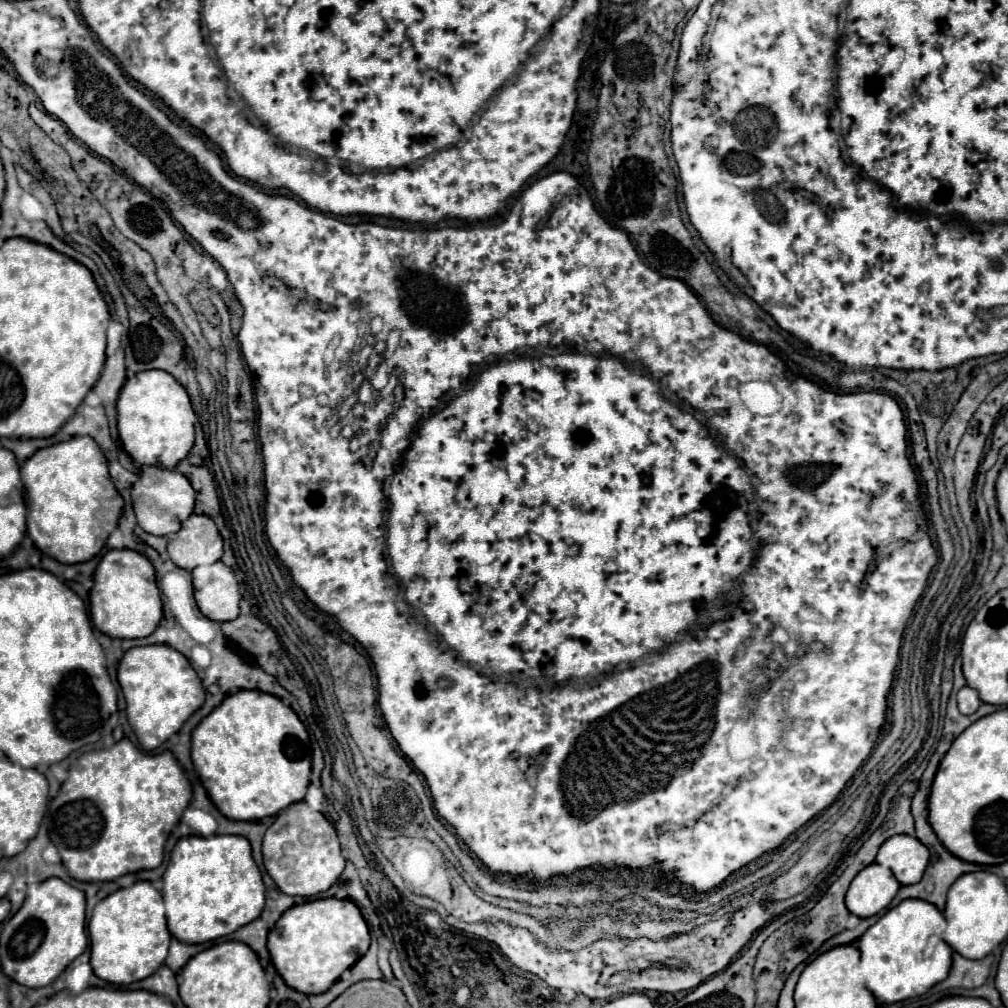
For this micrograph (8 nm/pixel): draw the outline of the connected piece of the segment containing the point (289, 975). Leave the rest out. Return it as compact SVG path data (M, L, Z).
M317 899L293 905L269 931L267 949L283 981L305 995L325 993L345 969L355 965L369 949L369 927L349 899Z

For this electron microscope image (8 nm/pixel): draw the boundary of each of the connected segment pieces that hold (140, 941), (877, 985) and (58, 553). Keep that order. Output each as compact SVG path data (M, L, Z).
M137 881L129 889L119 889L113 895L105 897L95 905L91 921L89 921L89 939L91 939L91 967L93 973L113 985L129 985L153 975L165 961L171 933L167 929L165 905L161 893L149 881Z
M905 899L863 933L857 941L857 973L865 977L867 989L879 1005L891 1005L923 995L949 975L953 951L945 941L941 941L945 927L947 921L937 907L921 899Z
M71 437L69 441L39 449L21 465L21 481L25 487L27 503L27 535L37 549L41 549L45 555L53 557L59 563L75 565L93 559L103 549L107 537L115 531L121 519L123 505L115 505L119 493L111 483L107 459L91 437Z

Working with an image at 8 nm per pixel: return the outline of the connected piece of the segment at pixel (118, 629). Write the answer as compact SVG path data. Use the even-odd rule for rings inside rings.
M131 549L107 551L95 569L89 609L95 629L111 639L137 639L151 635L163 617L163 607L155 571L149 559Z

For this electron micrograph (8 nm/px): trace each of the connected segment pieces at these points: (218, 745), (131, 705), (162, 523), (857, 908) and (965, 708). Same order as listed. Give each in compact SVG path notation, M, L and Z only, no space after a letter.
M239 691L215 707L191 735L191 759L215 807L233 821L259 821L277 815L287 805L303 801L311 775L309 735L291 707L261 691Z
M169 645L129 649L119 663L117 677L127 701L129 725L145 751L153 751L163 745L205 703L205 689L195 669Z
M155 465L141 467L141 475L133 485L131 495L139 527L151 535L163 535L163 537L177 533L181 521L185 521L193 513L195 505L195 489L191 487L189 479L175 469L161 469Z
M873 863L859 871L851 881L851 887L845 895L845 905L857 917L873 917L887 909L899 887L899 881L889 869Z
M963 687L963 689L957 693L957 707L959 707L959 711L961 711L963 715L975 713L975 711L979 709L979 705L981 705L981 699L979 699L979 695L977 695L975 689Z

